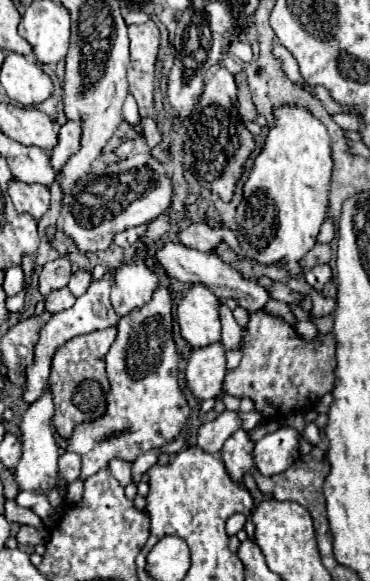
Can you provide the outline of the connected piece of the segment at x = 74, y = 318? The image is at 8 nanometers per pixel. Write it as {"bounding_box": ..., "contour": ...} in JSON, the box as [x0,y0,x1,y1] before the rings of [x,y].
{"bounding_box":[24,270,118,402],"contour":[[[108,270],[100,280],[92,280],[92,284],[88,286],[86,294],[82,294],[76,304],[64,312],[58,312],[50,318],[50,322],[42,328],[40,332],[40,340],[36,344],[36,352],[34,352],[34,364],[28,368],[28,382],[24,386],[24,400],[26,402],[36,402],[46,386],[48,380],[48,372],[50,372],[50,358],[54,356],[56,348],[60,348],[66,340],[78,336],[78,334],[88,334],[94,330],[104,330],[108,326],[116,326],[118,316],[110,304],[110,284],[114,278],[114,270]]]}

